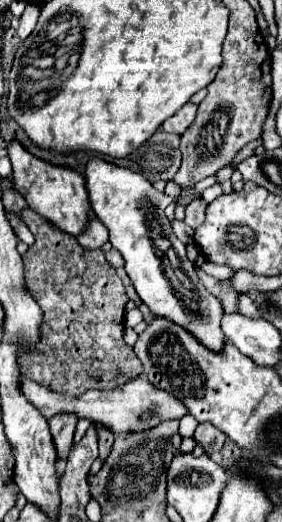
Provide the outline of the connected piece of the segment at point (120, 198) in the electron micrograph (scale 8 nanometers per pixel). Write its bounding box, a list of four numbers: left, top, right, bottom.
[86,157,224,351]

